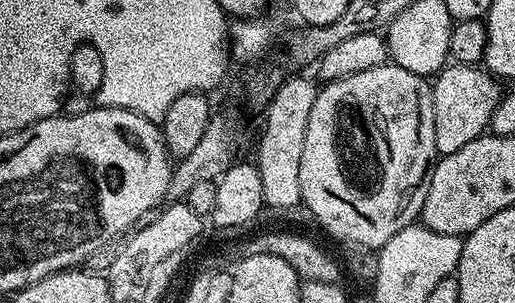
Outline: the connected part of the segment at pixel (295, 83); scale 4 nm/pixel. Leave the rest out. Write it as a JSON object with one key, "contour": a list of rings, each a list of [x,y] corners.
{"contour":[[[304,75],[285,76],[284,82],[276,88],[276,94],[267,98],[268,110],[264,113],[264,134],[256,149],[254,164],[260,172],[263,204],[269,210],[292,209],[301,204],[298,167],[302,167],[302,147],[306,144],[306,123],[310,123],[310,110],[318,92],[315,80]]]}

